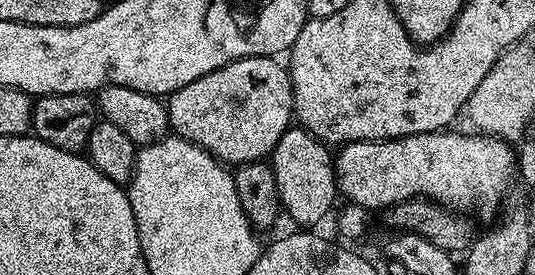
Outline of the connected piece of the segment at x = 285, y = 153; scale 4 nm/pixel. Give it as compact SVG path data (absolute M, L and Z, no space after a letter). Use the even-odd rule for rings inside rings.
M290 127L281 135L270 153L269 164L277 179L282 212L288 213L299 224L296 226L319 227L315 225L326 219L331 208L336 208L337 186L332 150L324 142L318 141L309 130Z

